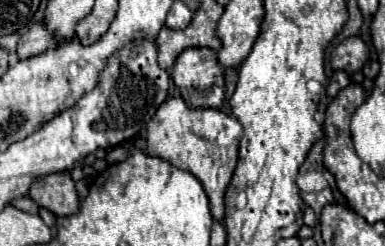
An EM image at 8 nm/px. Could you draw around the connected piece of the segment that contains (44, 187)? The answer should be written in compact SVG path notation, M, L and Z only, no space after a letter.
M68 171L38 177L30 187L30 197L54 215L72 215L80 207L76 187Z

